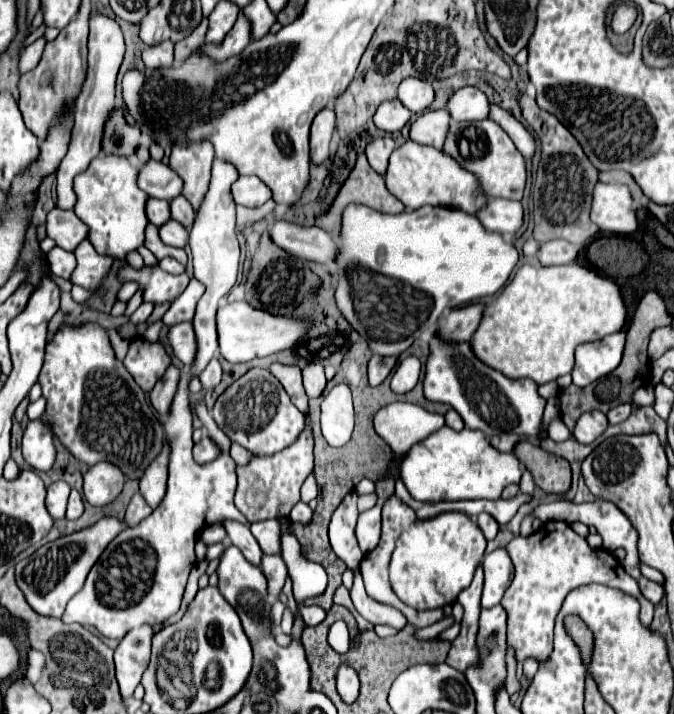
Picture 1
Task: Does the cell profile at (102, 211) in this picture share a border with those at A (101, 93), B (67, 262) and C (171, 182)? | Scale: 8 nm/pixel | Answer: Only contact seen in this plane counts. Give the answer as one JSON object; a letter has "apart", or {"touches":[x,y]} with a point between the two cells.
{"A":{"touches":[78,174]},"B":"apart","C":{"touches":[137,185]}}

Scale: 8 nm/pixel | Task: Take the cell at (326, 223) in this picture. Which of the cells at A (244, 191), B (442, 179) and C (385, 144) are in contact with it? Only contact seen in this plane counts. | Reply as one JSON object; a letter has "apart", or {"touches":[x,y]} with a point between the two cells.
{"A":"apart","B":{"touches":[392,194]},"C":{"touches":[371,166]}}

